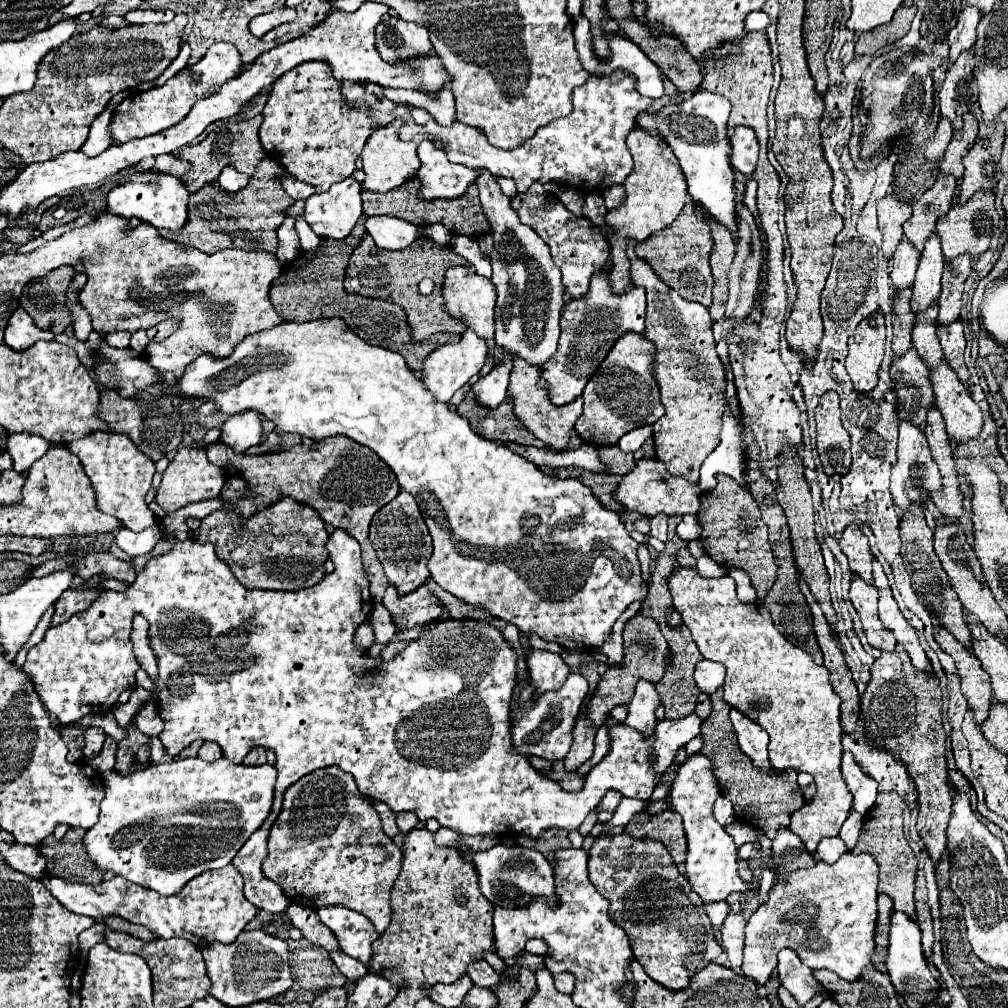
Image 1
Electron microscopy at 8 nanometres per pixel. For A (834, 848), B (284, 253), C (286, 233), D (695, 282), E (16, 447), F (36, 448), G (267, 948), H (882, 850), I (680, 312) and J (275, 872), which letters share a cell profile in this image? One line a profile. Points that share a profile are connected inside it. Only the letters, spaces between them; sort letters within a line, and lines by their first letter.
A
B C
D
E F
G
H
I
J

